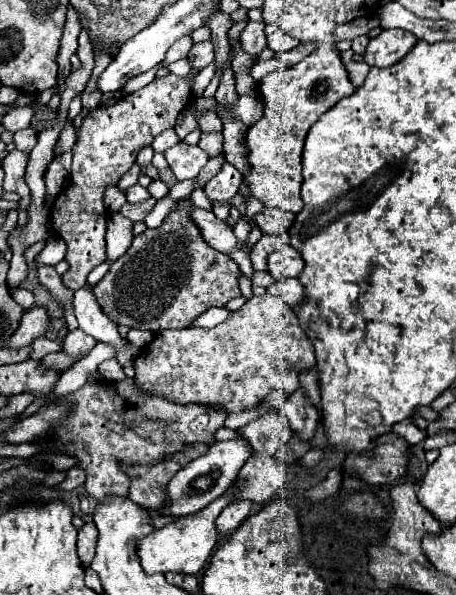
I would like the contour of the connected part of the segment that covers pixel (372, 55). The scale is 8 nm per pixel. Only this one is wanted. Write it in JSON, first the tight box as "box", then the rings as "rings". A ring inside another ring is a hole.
{"box":[365,29,417,67],"rings":[[[383,29],[377,37],[373,37],[365,51],[365,61],[373,67],[389,67],[397,63],[403,55],[407,55],[417,45],[417,37],[403,29]]]}

